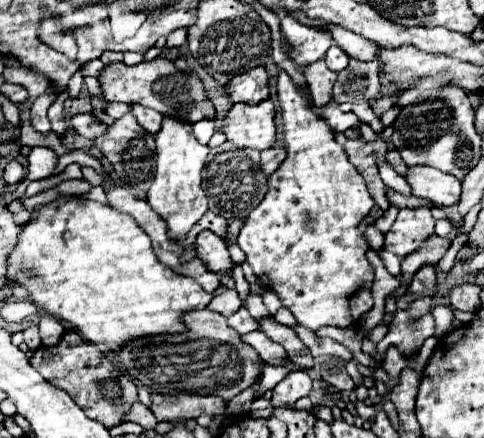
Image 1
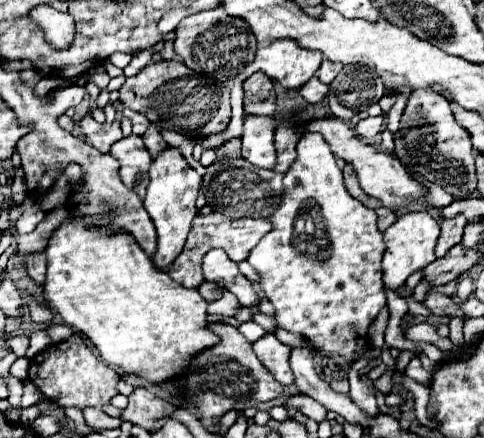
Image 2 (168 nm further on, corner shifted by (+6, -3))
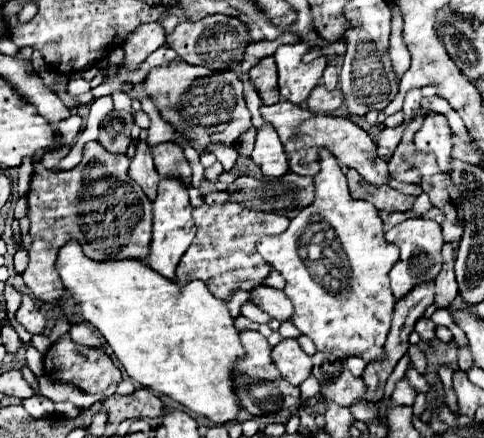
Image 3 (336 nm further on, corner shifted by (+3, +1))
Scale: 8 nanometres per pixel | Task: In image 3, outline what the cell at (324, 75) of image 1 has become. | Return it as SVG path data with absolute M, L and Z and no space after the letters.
M317 84L313 92L307 98L307 106L313 114L323 114L323 112L333 112L343 104L343 94L341 90L327 90L323 84Z

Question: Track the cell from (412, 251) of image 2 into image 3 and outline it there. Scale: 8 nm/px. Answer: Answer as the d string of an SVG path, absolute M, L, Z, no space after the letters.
M409 218L397 226L393 226L385 238L389 242L395 242L401 248L401 256L397 260L397 264L391 268L389 272L389 280L391 280L391 290L393 296L399 300L403 298L403 294L407 294L407 290L411 290L411 286L425 282L425 280L433 280L439 270L441 270L441 246L443 246L443 236L441 236L441 226L433 220L425 220L425 218Z

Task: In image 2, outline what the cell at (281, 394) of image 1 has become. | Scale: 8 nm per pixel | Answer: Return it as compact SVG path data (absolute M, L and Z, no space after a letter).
M296 394L296 396L288 398L286 408L290 408L290 406L298 408L302 414L306 414L308 418L312 418L312 420L316 420L316 422L326 420L326 414L328 414L328 410L324 410L324 406L320 406L320 402L316 402L314 398L302 396L302 394Z

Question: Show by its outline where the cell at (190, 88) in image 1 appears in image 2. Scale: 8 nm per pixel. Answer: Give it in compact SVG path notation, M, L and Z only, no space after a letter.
M162 60L148 64L136 76L124 82L120 88L120 100L124 106L144 114L160 128L182 134L200 132L200 138L222 132L232 118L228 86L210 78L206 80L194 70L188 70L180 60Z

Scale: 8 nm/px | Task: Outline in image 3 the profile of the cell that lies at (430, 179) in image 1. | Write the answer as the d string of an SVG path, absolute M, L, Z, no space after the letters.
M281 100L273 106L261 106L261 114L263 114L265 122L269 122L277 130L277 134L293 134L289 140L283 142L283 148L285 148L285 154L289 160L289 168L295 174L315 176L319 172L317 150L327 148L339 160L341 166L355 168L363 176L363 180L367 180L373 186L383 186L393 180L387 160L377 154L377 148L375 148L377 144L355 122L351 122L347 118L331 116L331 114L313 114L307 108L301 108L297 104L285 102L285 100Z

